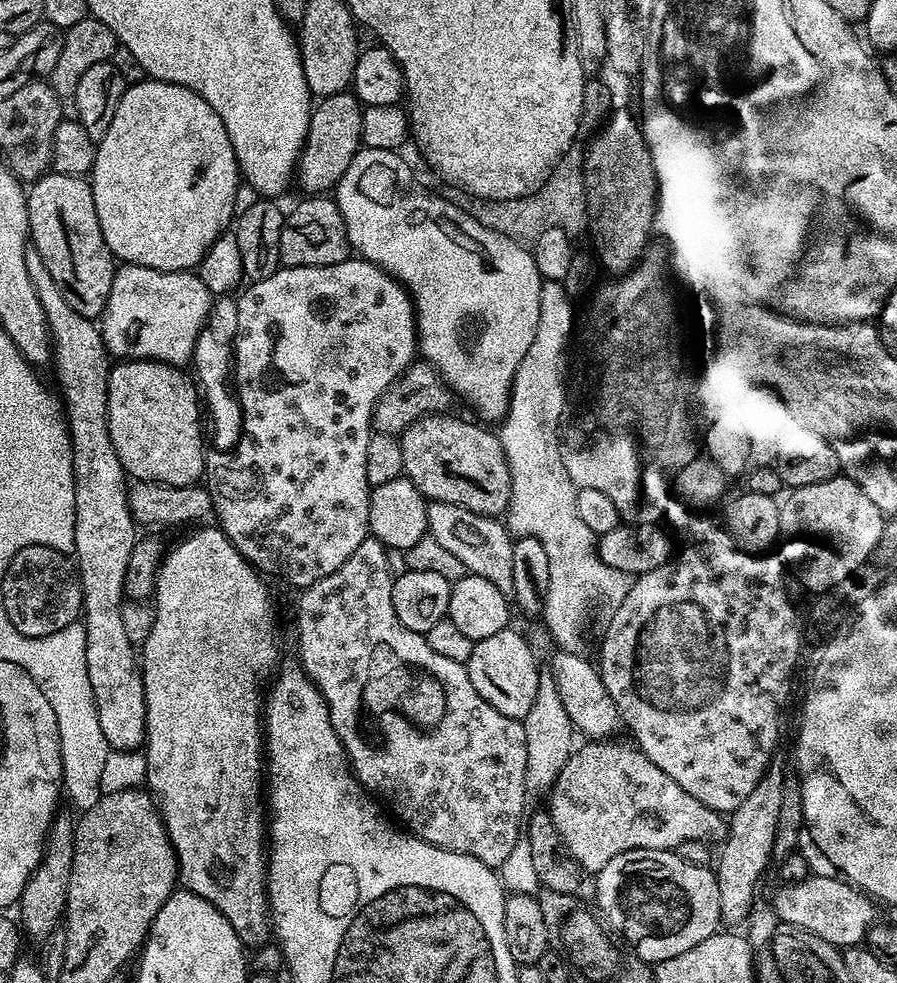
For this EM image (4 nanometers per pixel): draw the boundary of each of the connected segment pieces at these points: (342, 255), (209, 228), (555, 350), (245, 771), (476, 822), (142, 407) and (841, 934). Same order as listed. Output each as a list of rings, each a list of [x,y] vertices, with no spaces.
[[[312,194],[296,204],[284,217],[282,238],[278,238],[280,263],[286,268],[317,268],[334,266],[349,259],[350,245],[344,219],[335,199],[324,194]]]
[[[151,78],[125,87],[110,130],[96,145],[90,183],[98,226],[113,257],[163,272],[187,272],[199,265],[216,239],[229,231],[238,212],[236,195],[242,189],[236,151],[222,118],[194,90]]]
[[[544,280],[541,283],[538,330],[534,330],[530,350],[526,350],[522,362],[518,362],[508,399],[508,412],[498,428],[512,483],[506,527],[513,537],[538,538],[546,549],[550,578],[548,587],[544,589],[543,627],[564,650],[581,647],[580,635],[584,632],[588,611],[595,604],[620,604],[622,598],[630,594],[634,579],[632,573],[614,570],[602,562],[594,530],[578,518],[578,506],[574,506],[577,487],[572,483],[570,474],[566,474],[566,466],[562,466],[560,429],[566,408],[566,372],[560,366],[568,335],[574,332],[572,304],[573,297],[569,296],[561,281]]]
[[[200,526],[196,529],[197,532],[182,537],[172,549],[163,553],[156,574],[155,591],[150,597],[151,604],[153,603],[152,625],[148,628],[144,649],[141,647],[138,652],[146,700],[146,730],[142,745],[148,767],[146,788],[156,802],[168,841],[176,852],[179,883],[187,891],[212,904],[226,917],[245,946],[259,946],[270,936],[266,863],[266,744],[262,739],[262,705],[266,700],[265,689],[269,687],[274,676],[272,667],[280,660],[280,636],[276,633],[276,612],[272,609],[272,596],[264,585],[265,577],[253,568],[252,563],[230,543],[228,535],[221,532],[219,527]]]
[[[375,538],[364,540],[362,546],[358,546],[358,550],[354,550],[354,554],[350,554],[350,558],[346,558],[346,562],[338,566],[338,570],[334,570],[334,574],[314,582],[299,593],[300,609],[296,612],[296,640],[300,643],[299,667],[303,668],[309,680],[324,695],[324,701],[328,704],[328,717],[342,742],[349,765],[355,772],[356,779],[368,789],[369,793],[379,798],[385,805],[388,803],[392,807],[391,815],[413,836],[422,838],[426,843],[439,848],[473,856],[488,868],[498,870],[502,862],[506,862],[507,855],[514,848],[514,842],[521,837],[522,821],[526,816],[526,811],[524,812],[526,730],[521,721],[494,710],[494,706],[490,706],[490,702],[486,702],[486,698],[482,698],[482,694],[474,690],[474,682],[470,682],[470,674],[465,665],[437,654],[435,650],[430,650],[427,635],[410,630],[402,626],[402,622],[398,622],[398,614],[394,614],[392,601],[394,571],[392,572],[392,564],[388,561],[388,556],[390,556],[389,549],[385,548],[380,540]]]
[[[126,360],[111,365],[108,374],[110,442],[114,442],[118,462],[122,462],[125,473],[133,481],[186,487],[195,485],[204,476],[206,436],[200,433],[202,404],[198,399],[197,385],[191,379],[188,381],[180,372],[183,371],[179,367],[160,364],[157,360]]]
[[[810,874],[797,884],[778,887],[772,908],[778,919],[785,920],[785,925],[814,934],[836,948],[847,950],[863,945],[868,932],[877,923],[877,905],[849,881],[832,876]]]

